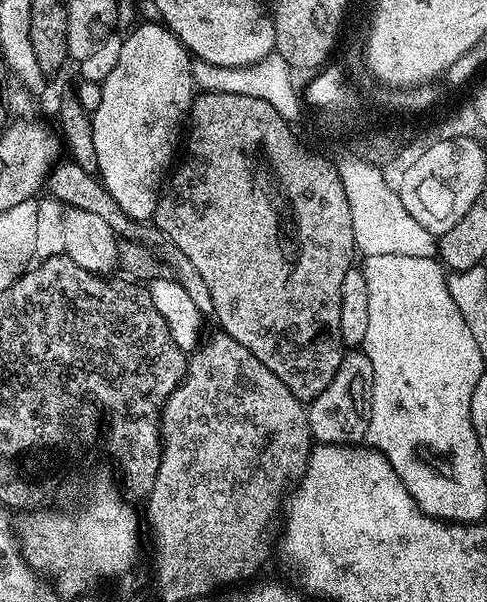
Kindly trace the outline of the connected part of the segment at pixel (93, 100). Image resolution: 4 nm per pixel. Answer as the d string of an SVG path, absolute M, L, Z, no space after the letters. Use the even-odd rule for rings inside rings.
M141 21L122 38L119 61L115 64L115 69L111 69L109 76L100 84L80 82L79 91L76 90L75 95L80 105L91 113L100 181L107 189L107 193L115 197L115 205L119 205L119 209L123 209L123 213L131 219L138 221L153 219L159 188L174 162L173 146L177 143L177 130L180 127L182 130L189 108L193 106L195 86L192 69L193 63L189 52L173 36L172 31L157 21Z

